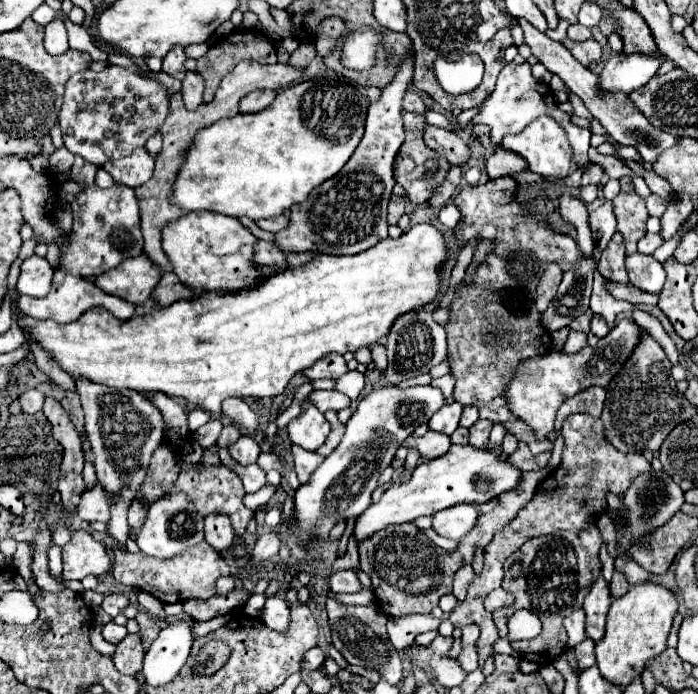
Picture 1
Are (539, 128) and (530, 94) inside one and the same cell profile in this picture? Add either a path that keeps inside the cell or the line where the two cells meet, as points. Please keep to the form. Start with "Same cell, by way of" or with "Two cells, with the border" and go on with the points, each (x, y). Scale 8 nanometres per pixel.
Two cells, with the border (502, 142), (506, 135), (521, 133), (535, 118), (548, 116), (555, 119), (556, 123), (559, 123), (560, 127), (564, 128), (572, 151)

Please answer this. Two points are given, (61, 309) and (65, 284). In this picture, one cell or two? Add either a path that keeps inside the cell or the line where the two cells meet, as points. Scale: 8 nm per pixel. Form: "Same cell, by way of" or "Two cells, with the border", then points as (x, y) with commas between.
Same cell, by way of (61, 297)

